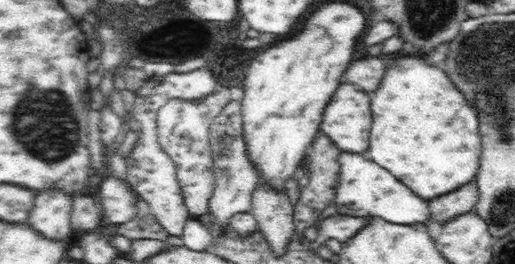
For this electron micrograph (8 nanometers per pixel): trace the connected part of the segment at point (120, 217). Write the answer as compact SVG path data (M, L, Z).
M105 174L100 183L101 216L104 223L122 224L132 220L137 213L135 196L124 185L124 180Z

